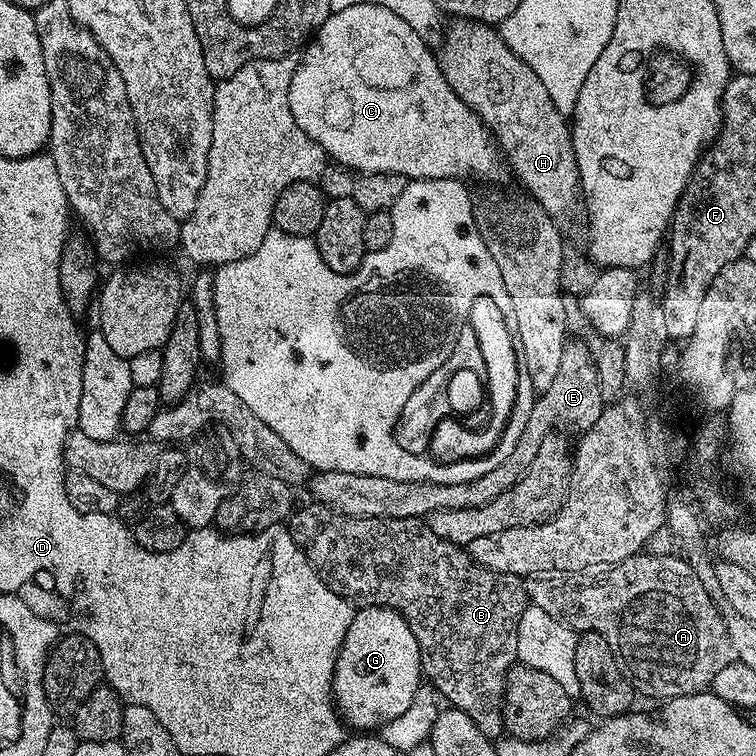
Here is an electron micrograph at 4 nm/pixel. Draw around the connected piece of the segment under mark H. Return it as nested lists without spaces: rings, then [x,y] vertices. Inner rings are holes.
[[[456,18],[452,25],[445,27],[442,32],[442,49],[438,59],[440,69],[450,82],[450,90],[478,114],[478,118],[492,133],[503,159],[512,163],[518,179],[524,183],[524,188],[531,199],[536,200],[558,226],[563,234],[570,232],[583,233],[586,228],[586,205],[580,190],[580,175],[578,162],[574,158],[574,146],[569,121],[559,112],[551,101],[541,78],[527,65],[500,36],[499,31],[491,24],[482,24],[478,20]]]

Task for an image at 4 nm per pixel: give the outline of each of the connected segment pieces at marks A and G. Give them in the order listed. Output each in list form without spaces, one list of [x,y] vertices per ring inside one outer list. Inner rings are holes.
[[[644,550],[635,556],[626,558],[622,562],[609,564],[599,570],[593,571],[583,578],[532,578],[526,584],[528,599],[534,606],[546,610],[546,614],[550,614],[550,618],[562,622],[567,628],[575,630],[577,634],[582,632],[597,632],[598,634],[602,634],[602,638],[606,638],[606,642],[610,642],[610,650],[614,650],[616,660],[620,663],[622,674],[631,682],[633,689],[639,695],[641,692],[644,696],[653,696],[656,702],[667,702],[679,696],[693,696],[694,693],[705,691],[711,685],[714,674],[718,674],[718,670],[722,670],[722,666],[733,663],[734,653],[732,651],[732,644],[729,642],[724,630],[724,618],[721,616],[719,610],[716,609],[715,603],[711,601],[701,582],[698,582],[698,578],[695,577],[687,561],[679,555],[673,555],[651,556],[648,550]]]
[[[361,607],[353,615],[350,630],[346,630],[346,638],[336,656],[332,675],[332,698],[343,723],[348,726],[353,724],[356,730],[383,729],[384,725],[394,718],[406,714],[410,702],[414,702],[414,698],[421,691],[420,680],[422,684],[418,642],[410,626],[402,618],[402,614],[394,611],[393,608]]]

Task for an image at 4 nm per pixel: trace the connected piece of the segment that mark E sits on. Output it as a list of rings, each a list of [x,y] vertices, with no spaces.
[[[569,338],[564,341],[562,350],[562,362],[558,366],[558,374],[554,382],[550,382],[547,390],[536,396],[534,410],[530,410],[530,419],[526,421],[526,427],[518,446],[514,446],[514,454],[506,457],[506,462],[498,462],[490,474],[482,474],[482,478],[474,478],[474,482],[450,482],[439,484],[438,482],[394,482],[394,478],[374,478],[374,474],[348,474],[342,470],[333,472],[316,472],[311,477],[311,499],[315,503],[323,504],[324,507],[334,510],[338,514],[346,514],[350,518],[427,518],[434,510],[466,510],[486,506],[498,494],[506,494],[526,474],[530,462],[534,462],[534,454],[538,454],[538,446],[542,446],[542,438],[553,435],[557,430],[564,428],[577,428],[577,433],[587,432],[594,422],[604,412],[606,407],[606,393],[601,388],[596,377],[596,362],[591,347],[587,348],[580,340]]]

